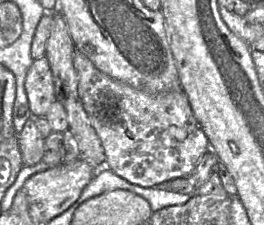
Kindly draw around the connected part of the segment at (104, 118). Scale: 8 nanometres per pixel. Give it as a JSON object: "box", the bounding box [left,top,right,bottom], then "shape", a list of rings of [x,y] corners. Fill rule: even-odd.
{"box":[73,48,209,187],"shape":[[[76,48],[73,65],[79,97],[104,148],[105,167],[142,187],[193,173],[209,141],[181,87],[156,94],[134,88],[101,72]]]}

